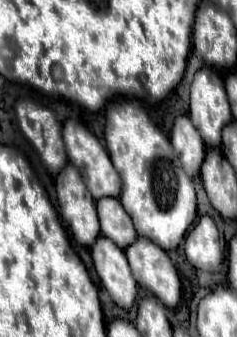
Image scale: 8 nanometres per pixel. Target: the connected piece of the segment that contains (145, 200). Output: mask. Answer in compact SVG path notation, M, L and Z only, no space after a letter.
M118 100L106 110L106 146L114 168L122 178L120 202L134 222L138 236L152 240L162 250L174 250L182 242L188 226L196 218L196 190L194 180L180 176L178 196L178 158L168 136L152 124L142 102Z

